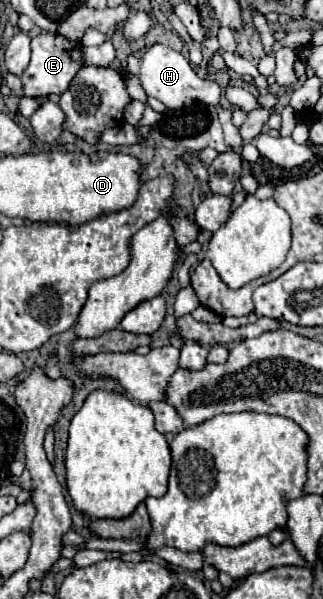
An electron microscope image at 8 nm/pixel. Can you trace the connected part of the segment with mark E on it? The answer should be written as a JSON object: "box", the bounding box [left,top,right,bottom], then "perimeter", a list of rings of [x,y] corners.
{"box":[21,33,85,97],"perimeter":[[[39,33],[37,37],[33,37],[31,49],[33,49],[31,63],[21,73],[21,83],[23,83],[23,95],[25,97],[47,97],[51,93],[61,95],[69,87],[69,81],[75,77],[75,73],[85,63],[81,43],[69,41],[67,37],[61,37],[59,33]]]}

